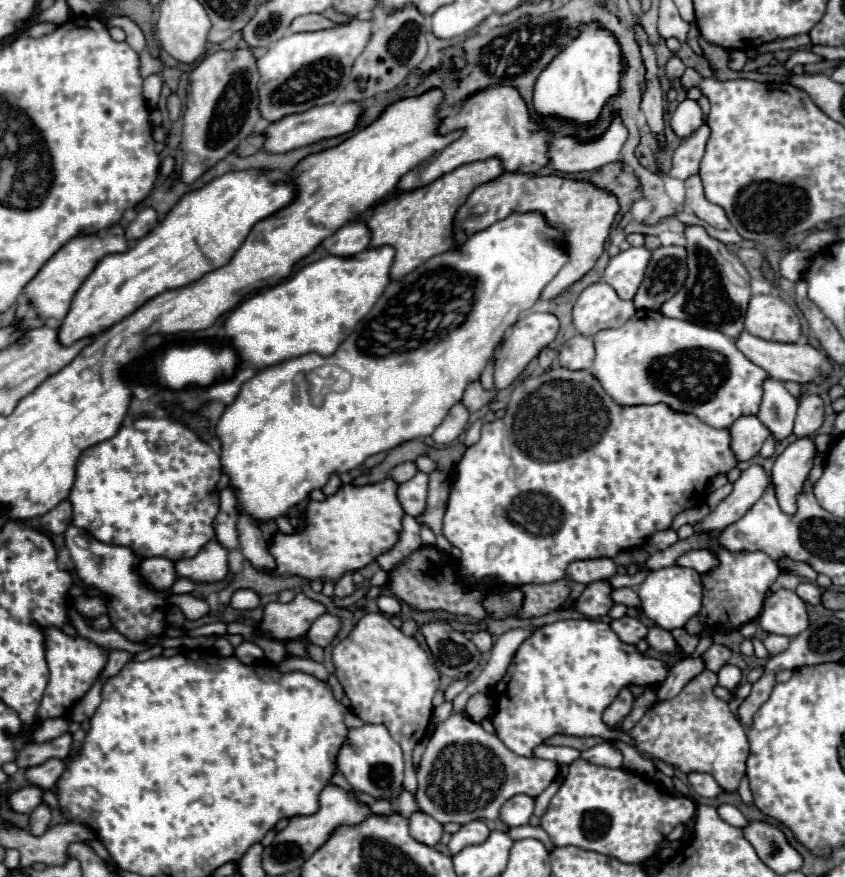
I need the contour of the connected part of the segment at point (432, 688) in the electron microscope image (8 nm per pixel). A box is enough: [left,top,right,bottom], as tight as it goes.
[333,612,439,768]

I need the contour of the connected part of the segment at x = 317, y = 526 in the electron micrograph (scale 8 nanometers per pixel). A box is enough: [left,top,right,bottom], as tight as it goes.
[269,478,401,582]

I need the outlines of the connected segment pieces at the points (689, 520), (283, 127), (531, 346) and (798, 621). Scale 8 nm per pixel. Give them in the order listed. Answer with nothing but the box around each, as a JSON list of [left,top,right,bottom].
[[671,504,711,530],[265,104,365,152],[495,312,559,390],[759,590,809,638]]

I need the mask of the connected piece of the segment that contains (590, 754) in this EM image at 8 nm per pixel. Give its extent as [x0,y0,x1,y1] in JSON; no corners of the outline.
[581,740,623,768]

